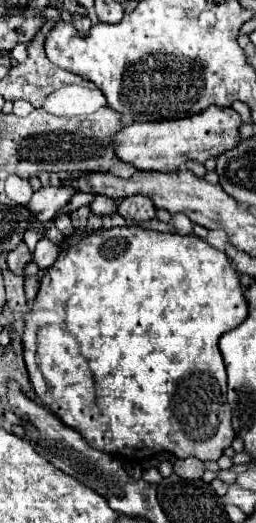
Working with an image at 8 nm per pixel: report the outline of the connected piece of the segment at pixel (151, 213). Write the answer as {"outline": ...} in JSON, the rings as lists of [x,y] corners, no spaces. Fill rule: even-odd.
{"outline":[[[127,197],[117,207],[117,213],[133,221],[151,221],[155,219],[155,207],[149,197]]]}

